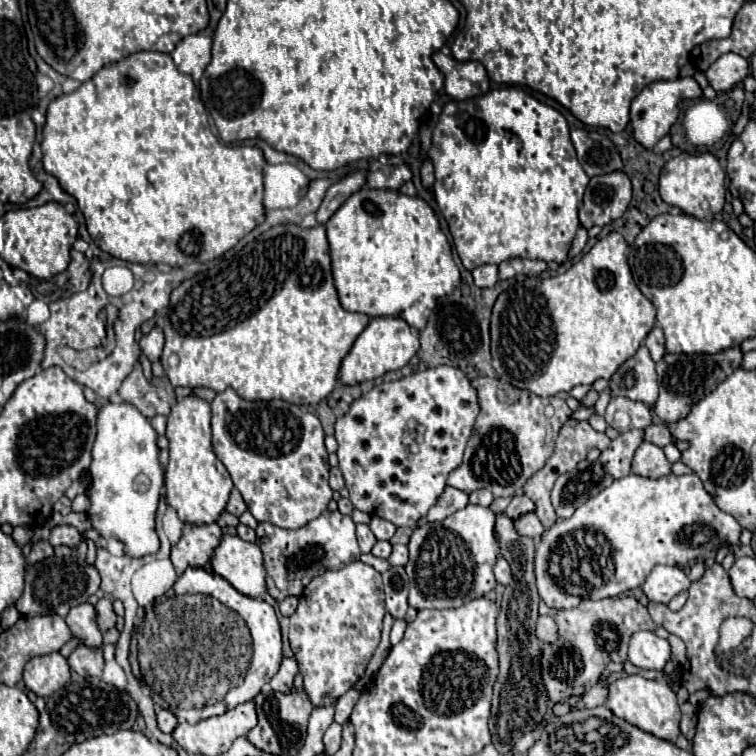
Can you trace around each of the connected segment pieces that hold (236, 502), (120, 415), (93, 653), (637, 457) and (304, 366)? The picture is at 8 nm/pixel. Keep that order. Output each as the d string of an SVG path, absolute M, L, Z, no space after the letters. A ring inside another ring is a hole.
M234 489L234 491L230 493L230 499L228 499L228 503L226 503L226 511L232 513L232 515L236 515L236 517L240 517L240 515L246 511L246 503L244 503L242 495L238 493L238 489Z
M106 403L98 411L96 441L90 465L90 509L92 527L106 539L116 537L126 545L126 555L144 557L160 547L154 517L164 487L158 463L156 431L150 421L130 403Z
M80 645L70 657L68 665L80 675L80 677L102 677L104 673L104 657L100 647L86 647Z
M642 443L636 453L634 453L634 461L632 461L632 473L642 475L642 477L664 477L670 475L672 465L666 459L664 451L652 443Z
M292 223L278 225L278 227L272 227L266 233L262 233L256 241L250 241L234 257L218 261L214 267L194 275L192 279L184 281L178 289L174 289L174 293L170 297L168 315L164 317L164 325L162 325L164 335L166 335L166 345L164 345L164 353L162 353L162 365L164 365L166 375L168 375L168 379L170 379L170 383L174 387L210 387L210 389L214 389L218 393L232 387L246 401L282 399L282 401L290 401L294 405L316 405L318 401L322 401L336 387L338 377L340 377L342 359L350 353L356 337L364 331L368 321L370 321L368 315L346 311L338 301L338 291L336 291L336 285L334 285L334 277L332 277L330 247L328 247L324 227L316 225L312 229L304 229L304 227L292 225ZM172 357L178 359L176 365L170 365Z

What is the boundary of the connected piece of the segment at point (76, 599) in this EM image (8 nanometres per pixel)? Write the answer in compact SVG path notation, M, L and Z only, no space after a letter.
M74 555L60 561L56 557L50 557L26 569L26 587L22 597L16 601L16 609L26 617L46 615L46 613L64 615L64 611L68 611L70 607L88 601L88 597L94 595L98 587L100 587L100 573L94 565Z

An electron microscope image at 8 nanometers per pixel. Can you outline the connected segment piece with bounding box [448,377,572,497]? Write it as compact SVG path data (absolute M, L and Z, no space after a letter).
M478 377L472 379L472 385L478 391L480 415L468 441L464 461L450 473L448 485L466 493L488 489L496 497L512 497L552 457L558 431L572 411L566 401L558 397L538 397L500 379Z

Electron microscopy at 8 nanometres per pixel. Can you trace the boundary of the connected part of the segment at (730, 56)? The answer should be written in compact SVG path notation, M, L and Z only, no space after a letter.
M724 53L706 71L706 77L708 77L710 85L716 91L730 91L734 85L744 81L748 75L750 75L748 59L744 59L736 53Z

